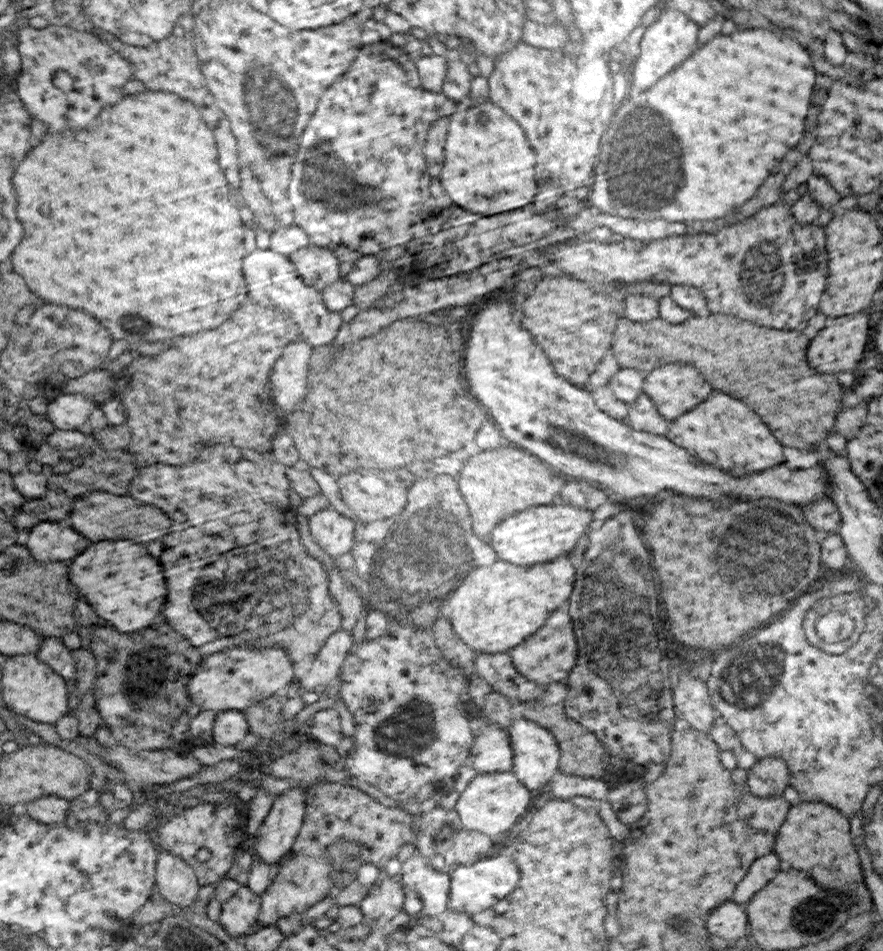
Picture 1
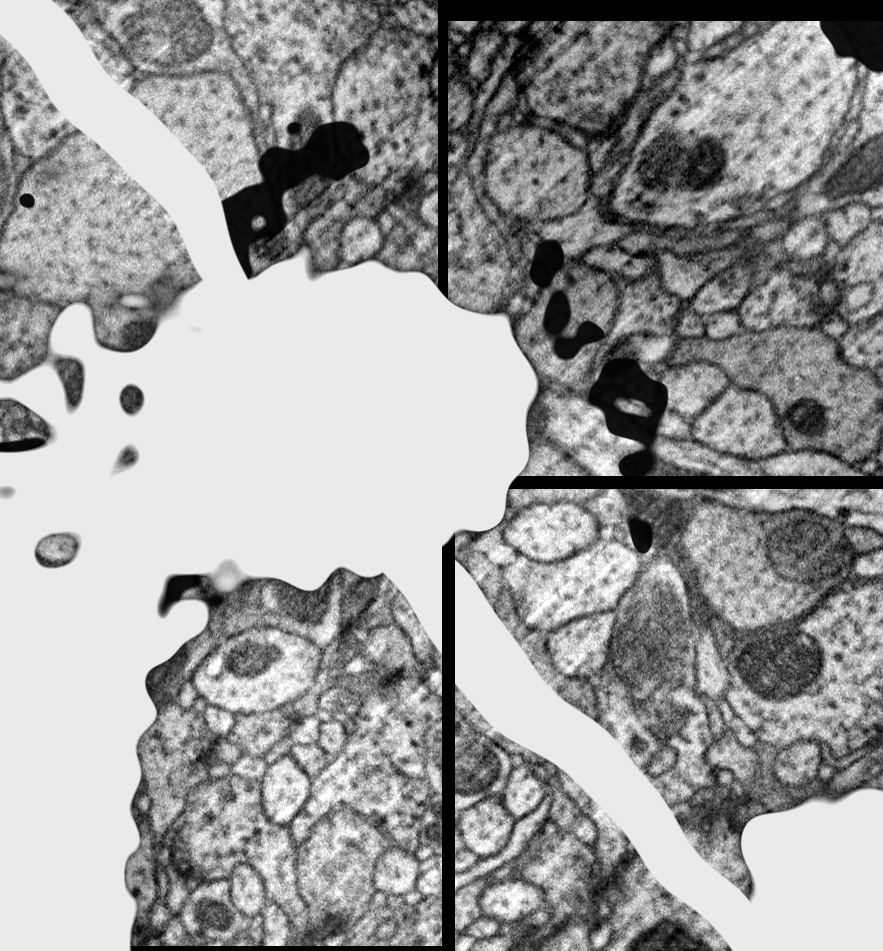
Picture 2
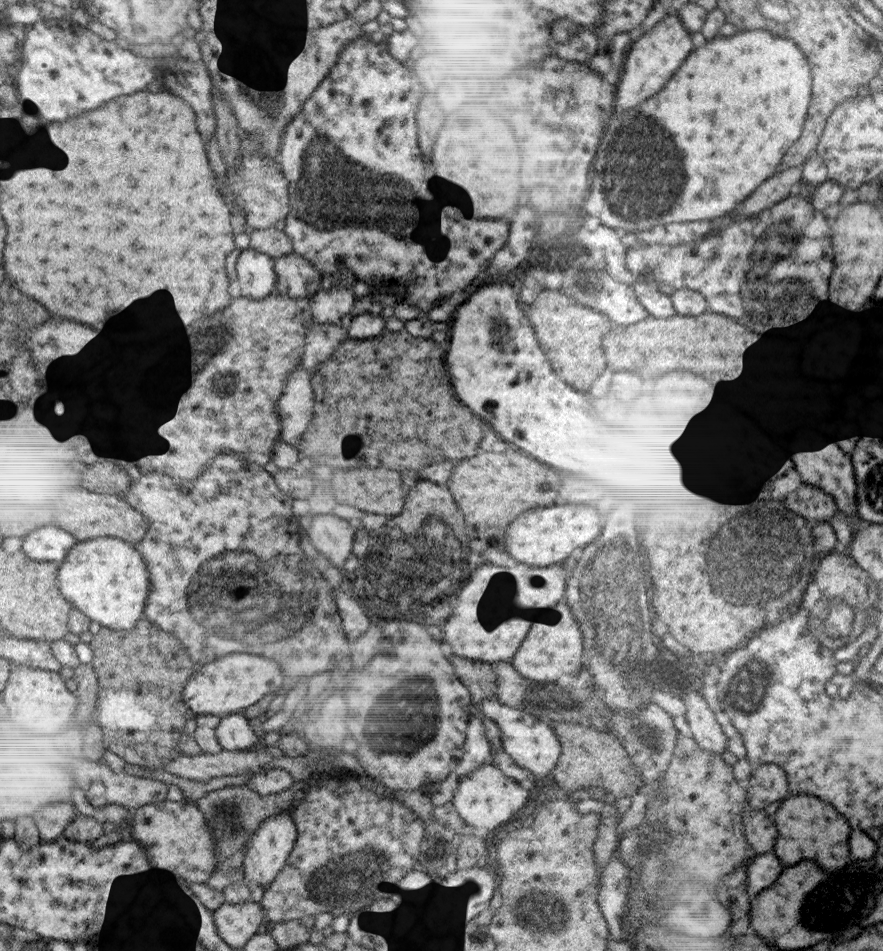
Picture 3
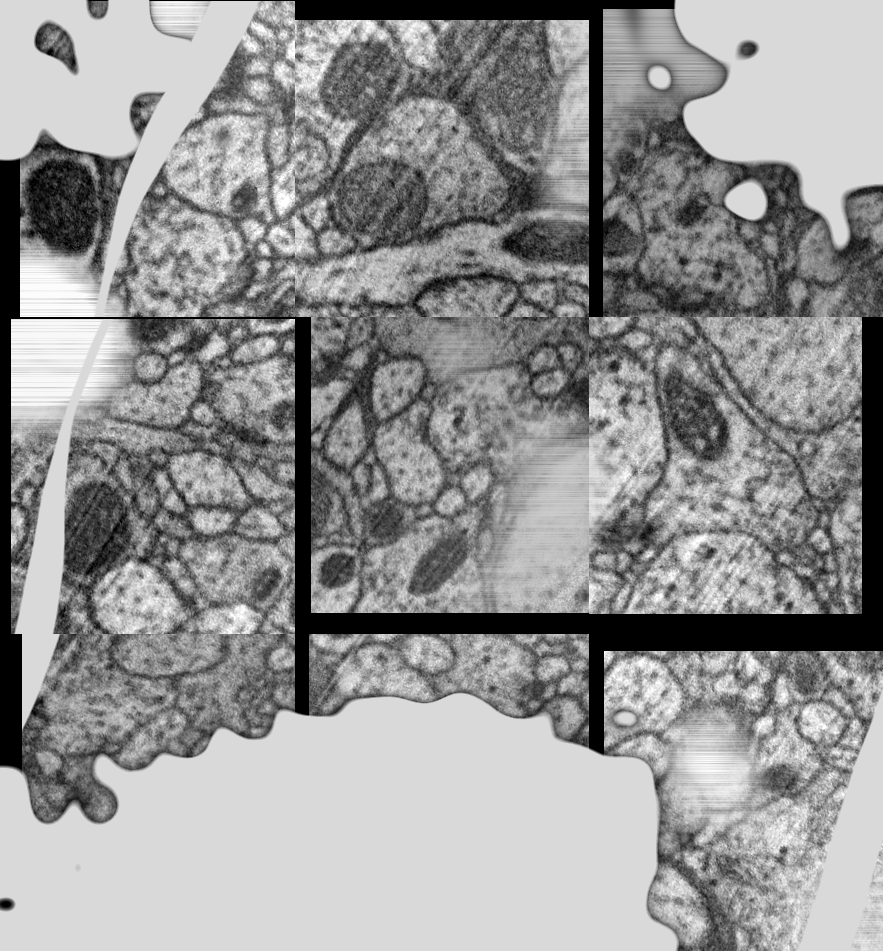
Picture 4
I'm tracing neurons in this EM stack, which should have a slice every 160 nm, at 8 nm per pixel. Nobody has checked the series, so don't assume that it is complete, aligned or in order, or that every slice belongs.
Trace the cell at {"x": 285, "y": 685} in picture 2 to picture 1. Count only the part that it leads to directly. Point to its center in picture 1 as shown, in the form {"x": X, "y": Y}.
{"x": 235, "y": 679}

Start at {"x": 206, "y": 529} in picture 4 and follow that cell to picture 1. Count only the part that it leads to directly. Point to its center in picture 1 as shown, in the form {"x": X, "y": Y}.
{"x": 8, "y": 638}

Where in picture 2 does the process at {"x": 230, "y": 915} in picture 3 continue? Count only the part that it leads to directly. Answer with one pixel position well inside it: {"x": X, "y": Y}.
{"x": 248, "y": 894}

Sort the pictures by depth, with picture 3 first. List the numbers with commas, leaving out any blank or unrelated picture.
3, 1, 4, 2

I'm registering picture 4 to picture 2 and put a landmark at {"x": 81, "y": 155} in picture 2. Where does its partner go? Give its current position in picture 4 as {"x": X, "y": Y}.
{"x": 857, "y": 364}

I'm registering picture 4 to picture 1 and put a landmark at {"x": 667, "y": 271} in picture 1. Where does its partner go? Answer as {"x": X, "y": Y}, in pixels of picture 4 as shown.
{"x": 579, "y": 393}

